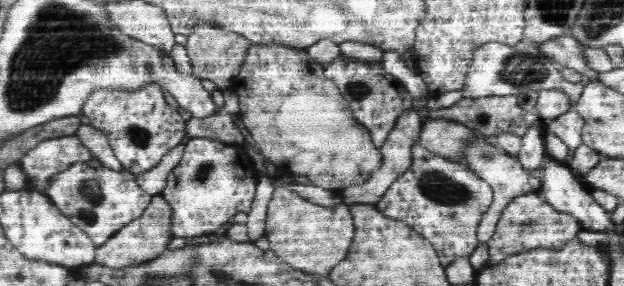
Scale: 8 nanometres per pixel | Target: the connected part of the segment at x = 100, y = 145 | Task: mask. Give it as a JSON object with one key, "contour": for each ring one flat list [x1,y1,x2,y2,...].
{"contour":[[86,121,77,128,75,135,90,150,94,160,98,160,104,167,111,170,126,171,126,167,114,155,114,151,105,134,101,133,96,127]]}

